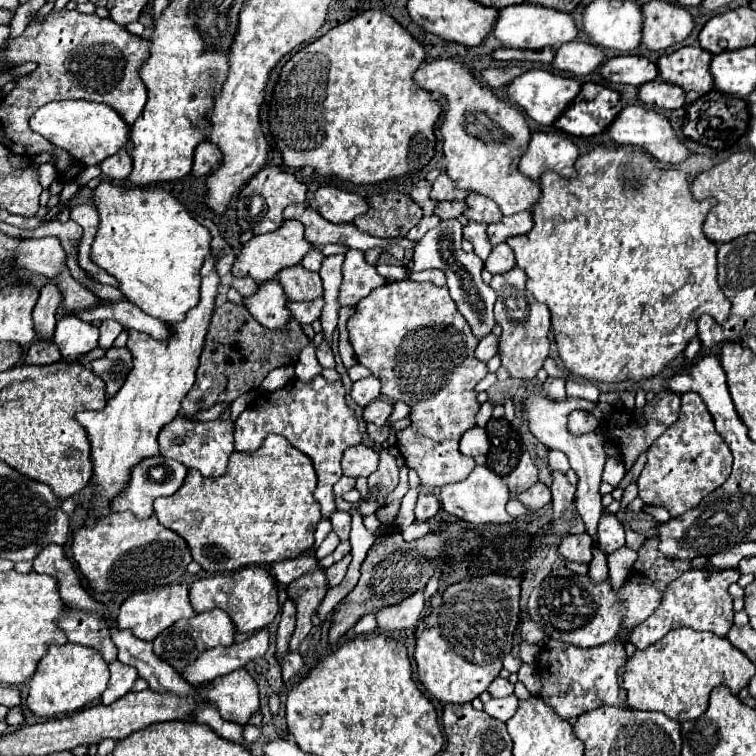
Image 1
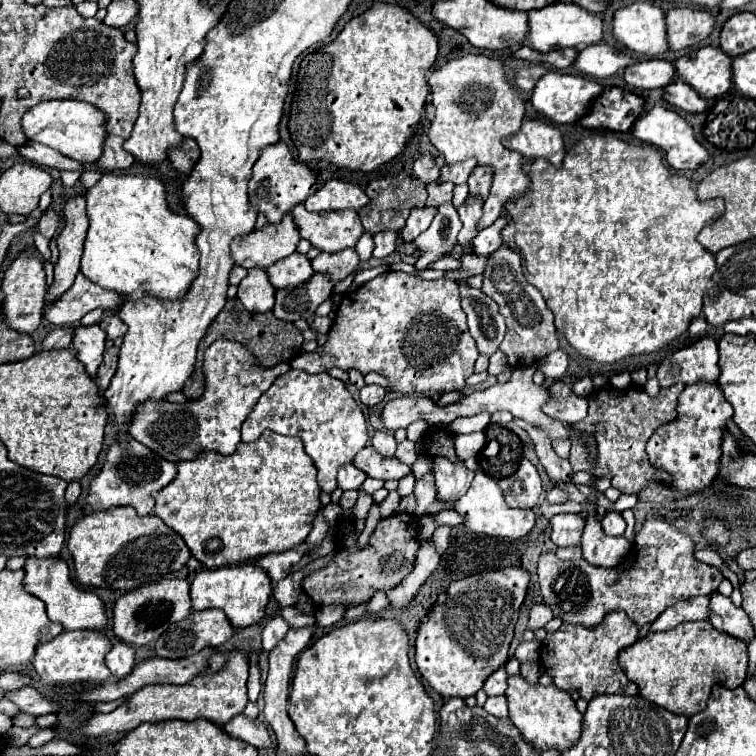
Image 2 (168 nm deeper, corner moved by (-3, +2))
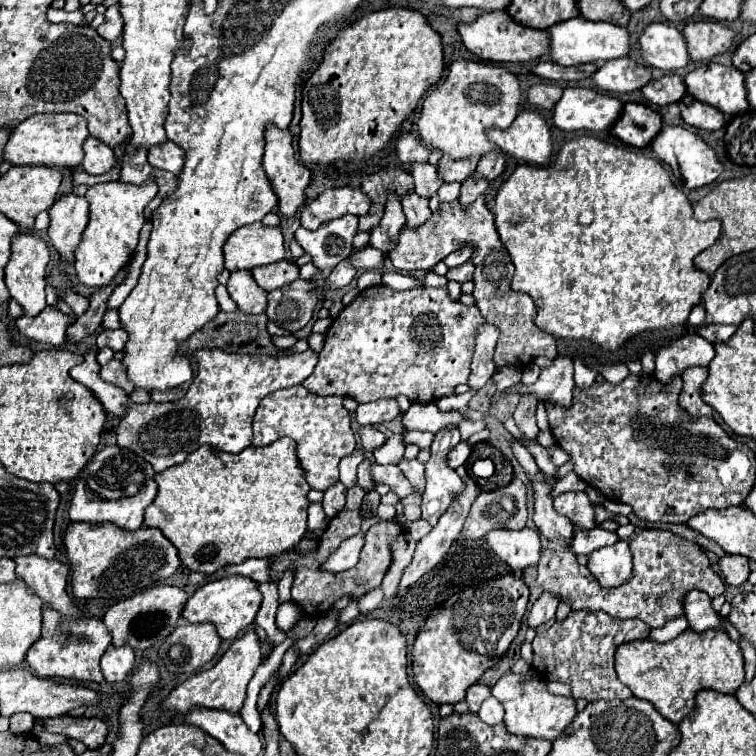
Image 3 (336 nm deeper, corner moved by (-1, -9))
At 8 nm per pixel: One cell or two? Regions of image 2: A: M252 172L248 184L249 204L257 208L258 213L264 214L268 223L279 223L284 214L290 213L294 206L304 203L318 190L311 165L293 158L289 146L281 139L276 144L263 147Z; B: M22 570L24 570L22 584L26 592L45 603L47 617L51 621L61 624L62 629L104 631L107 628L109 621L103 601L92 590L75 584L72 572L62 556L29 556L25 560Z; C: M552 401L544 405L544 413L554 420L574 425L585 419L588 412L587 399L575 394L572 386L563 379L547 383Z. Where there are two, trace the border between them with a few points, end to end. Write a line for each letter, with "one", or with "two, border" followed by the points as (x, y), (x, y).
A: one
B: one
C: one

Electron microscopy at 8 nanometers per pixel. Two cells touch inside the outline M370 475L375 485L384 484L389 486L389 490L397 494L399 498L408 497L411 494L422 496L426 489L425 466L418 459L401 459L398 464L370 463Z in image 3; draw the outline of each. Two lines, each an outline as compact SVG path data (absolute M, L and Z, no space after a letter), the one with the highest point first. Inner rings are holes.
M401 459L398 467L403 471L409 483L411 483L412 490L416 496L422 496L426 489L425 466L420 463L418 459L407 460Z
M370 463L370 475L375 485L388 485L389 490L397 494L399 498L414 494L411 483L398 467L398 464Z

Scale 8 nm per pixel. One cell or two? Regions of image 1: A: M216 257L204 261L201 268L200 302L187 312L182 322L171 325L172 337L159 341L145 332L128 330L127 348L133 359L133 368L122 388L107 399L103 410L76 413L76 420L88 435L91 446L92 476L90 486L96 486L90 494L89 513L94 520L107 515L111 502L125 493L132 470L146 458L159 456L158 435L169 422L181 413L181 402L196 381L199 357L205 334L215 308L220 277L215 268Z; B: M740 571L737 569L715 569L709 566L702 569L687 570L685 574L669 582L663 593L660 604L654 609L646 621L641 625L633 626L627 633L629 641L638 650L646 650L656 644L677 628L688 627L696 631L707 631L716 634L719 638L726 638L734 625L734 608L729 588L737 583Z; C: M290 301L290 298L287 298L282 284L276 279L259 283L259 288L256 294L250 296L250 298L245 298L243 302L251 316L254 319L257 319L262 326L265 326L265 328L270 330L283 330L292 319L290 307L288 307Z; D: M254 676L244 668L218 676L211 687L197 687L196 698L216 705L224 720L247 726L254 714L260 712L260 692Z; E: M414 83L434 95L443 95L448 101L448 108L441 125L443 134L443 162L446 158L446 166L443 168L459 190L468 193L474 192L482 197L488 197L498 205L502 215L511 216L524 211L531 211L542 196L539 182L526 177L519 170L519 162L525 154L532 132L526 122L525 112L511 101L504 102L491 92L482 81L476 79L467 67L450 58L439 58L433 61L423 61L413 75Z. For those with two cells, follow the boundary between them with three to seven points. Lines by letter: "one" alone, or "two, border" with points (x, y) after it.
A: one
B: one
C: one
D: one
E: one

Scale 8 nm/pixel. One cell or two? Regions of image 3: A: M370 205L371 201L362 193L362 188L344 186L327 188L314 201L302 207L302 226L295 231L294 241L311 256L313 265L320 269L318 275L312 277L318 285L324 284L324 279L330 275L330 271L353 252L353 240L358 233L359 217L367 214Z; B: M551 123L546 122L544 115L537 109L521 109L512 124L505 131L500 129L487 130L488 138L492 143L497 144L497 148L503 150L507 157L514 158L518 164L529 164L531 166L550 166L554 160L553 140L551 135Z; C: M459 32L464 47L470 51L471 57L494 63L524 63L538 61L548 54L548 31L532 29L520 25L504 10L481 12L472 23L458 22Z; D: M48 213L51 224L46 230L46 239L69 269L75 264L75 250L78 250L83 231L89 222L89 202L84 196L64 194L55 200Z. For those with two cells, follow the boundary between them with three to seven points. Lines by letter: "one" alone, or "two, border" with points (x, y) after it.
A: two, border (358, 217), (348, 213), (327, 220), (317, 228), (301, 226)
B: one
C: one
D: one

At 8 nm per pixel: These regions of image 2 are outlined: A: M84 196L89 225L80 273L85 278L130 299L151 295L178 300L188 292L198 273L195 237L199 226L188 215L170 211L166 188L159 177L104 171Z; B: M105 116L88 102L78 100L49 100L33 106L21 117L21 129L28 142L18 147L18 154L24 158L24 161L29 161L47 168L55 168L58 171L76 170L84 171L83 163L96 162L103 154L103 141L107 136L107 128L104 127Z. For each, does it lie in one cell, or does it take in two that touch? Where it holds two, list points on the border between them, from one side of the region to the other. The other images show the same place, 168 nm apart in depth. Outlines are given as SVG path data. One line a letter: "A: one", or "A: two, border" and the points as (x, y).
A: one
B: two, border (28, 141), (43, 143), (82, 163)

